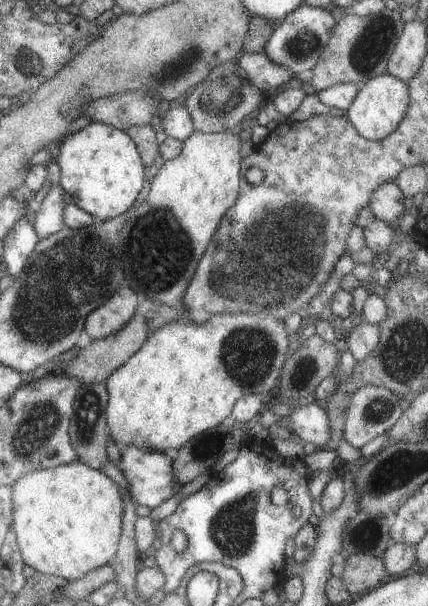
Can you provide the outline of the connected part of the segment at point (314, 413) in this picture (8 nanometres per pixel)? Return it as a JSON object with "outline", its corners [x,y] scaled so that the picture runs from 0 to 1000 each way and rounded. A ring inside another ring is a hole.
{"outline":[[[736,662],[699,665],[692,673],[692,678],[664,690],[685,723],[734,731],[741,741],[757,739],[771,724],[764,680]]]}

